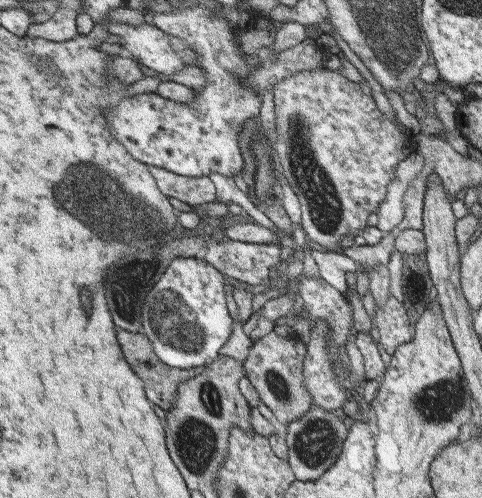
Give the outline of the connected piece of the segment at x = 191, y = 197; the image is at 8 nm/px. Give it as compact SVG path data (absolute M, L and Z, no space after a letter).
M151 166L150 172L165 196L177 199L189 206L207 204L215 198L215 188L205 176L181 176L168 169Z

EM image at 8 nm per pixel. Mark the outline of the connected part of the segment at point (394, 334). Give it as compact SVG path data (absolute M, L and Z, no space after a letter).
M391 295L383 306L375 302L375 315L370 319L377 326L379 341L387 354L394 354L400 345L410 342L414 331L405 315L404 303L396 301Z

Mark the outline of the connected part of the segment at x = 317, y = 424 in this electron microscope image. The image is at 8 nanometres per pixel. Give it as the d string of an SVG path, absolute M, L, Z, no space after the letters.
M312 406L305 415L298 420L286 424L286 445L288 446L289 464L296 476L296 480L305 482L315 480L331 468L339 453L348 428L343 423L343 416L339 412L332 412L324 408Z

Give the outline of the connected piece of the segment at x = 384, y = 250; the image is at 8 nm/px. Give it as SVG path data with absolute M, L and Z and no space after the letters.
M382 237L379 243L374 245L353 245L343 247L342 253L354 260L359 266L359 270L369 271L376 264L386 265L389 262L389 254L394 250L394 244L391 239Z

